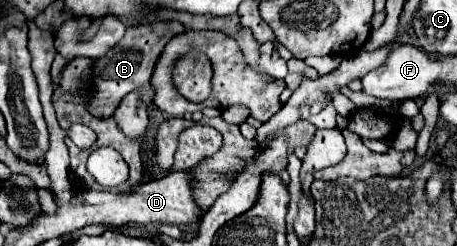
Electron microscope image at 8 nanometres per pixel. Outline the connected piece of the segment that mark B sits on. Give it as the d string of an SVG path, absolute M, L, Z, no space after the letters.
M179 22L129 28L129 32L125 34L125 40L121 40L121 44L117 44L117 48L109 50L105 54L105 58L95 60L95 68L93 68L95 70L95 98L89 102L89 110L101 118L111 116L115 112L117 104L123 100L123 96L133 90L141 90L141 98L149 106L153 100L153 90L149 84L153 66L155 66L157 58L161 56L163 46L175 34L181 34L181 32L185 32L185 28Z

